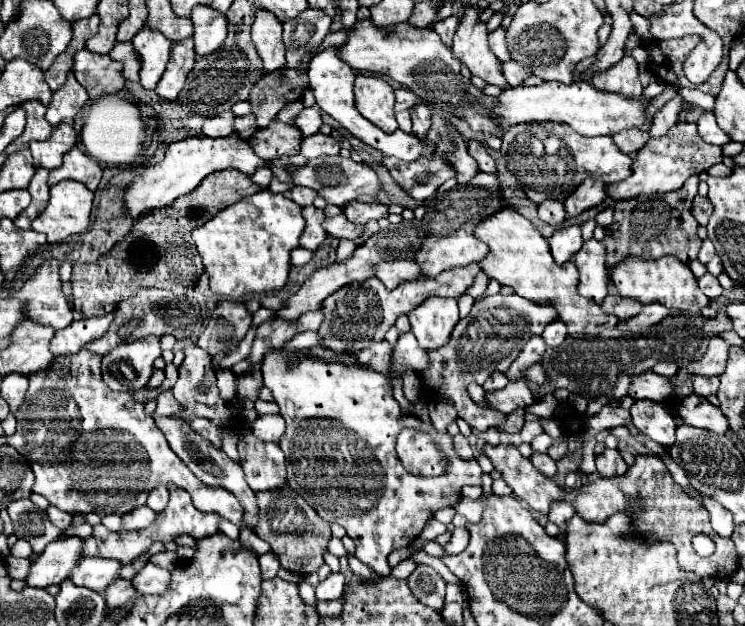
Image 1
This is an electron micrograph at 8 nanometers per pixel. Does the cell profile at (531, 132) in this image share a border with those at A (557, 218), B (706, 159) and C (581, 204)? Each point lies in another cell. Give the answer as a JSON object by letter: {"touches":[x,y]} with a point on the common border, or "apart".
{"A":{"touches":[551,200]},"B":{"touches":[625,179]},"C":{"touches":[583,181]}}

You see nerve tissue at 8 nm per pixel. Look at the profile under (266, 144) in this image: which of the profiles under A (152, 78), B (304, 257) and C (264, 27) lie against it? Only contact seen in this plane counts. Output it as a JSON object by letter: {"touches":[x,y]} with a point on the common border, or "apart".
{"A":"apart","B":"apart","C":"apart"}

